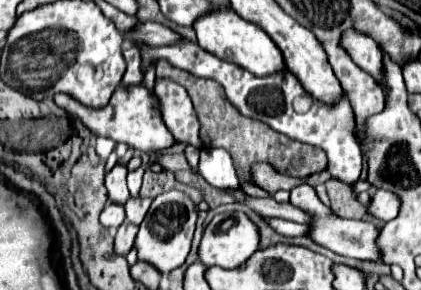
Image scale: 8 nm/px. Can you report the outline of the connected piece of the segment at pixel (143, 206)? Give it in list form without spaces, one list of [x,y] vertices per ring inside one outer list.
[[[130,197],[124,205],[126,207],[126,219],[134,225],[140,225],[148,213],[150,203],[152,203],[152,199],[148,199],[148,197],[146,199],[144,197]]]

